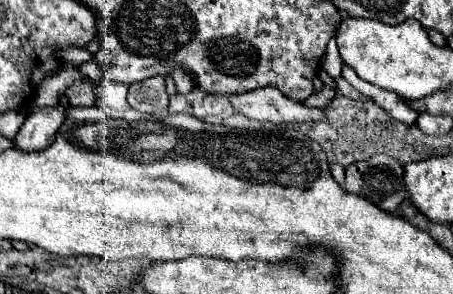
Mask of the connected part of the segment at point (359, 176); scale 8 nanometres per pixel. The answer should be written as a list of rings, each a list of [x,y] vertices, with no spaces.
[[[375,154],[367,160],[355,162],[345,172],[345,190],[363,196],[385,212],[395,212],[407,196],[403,166],[397,158]]]

